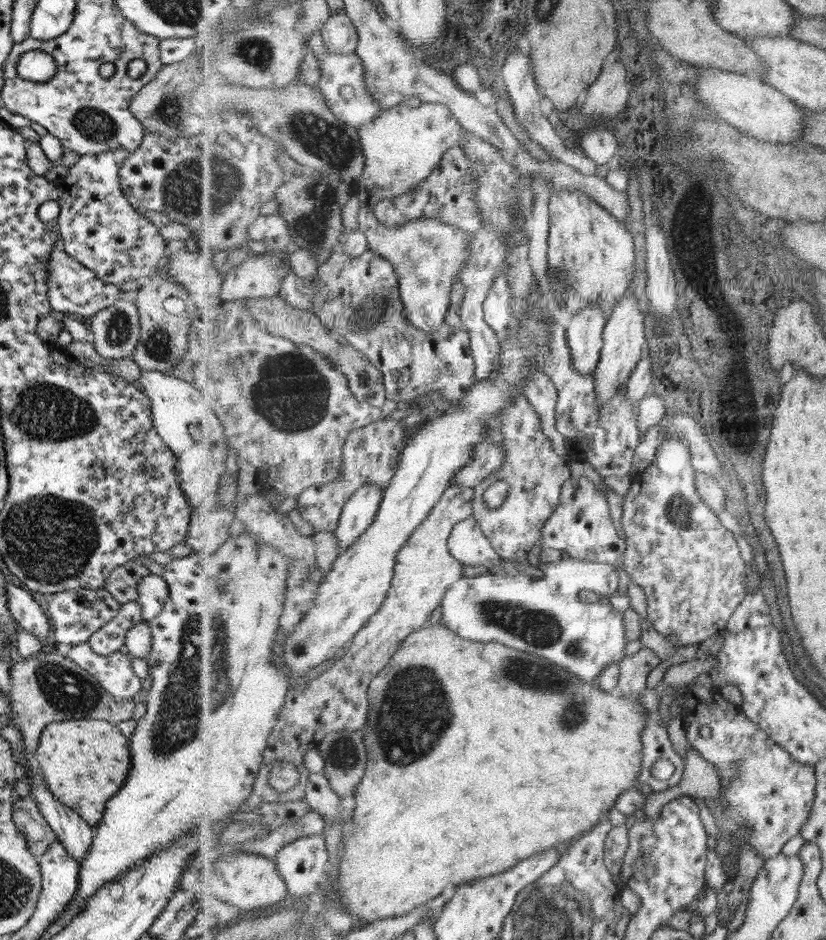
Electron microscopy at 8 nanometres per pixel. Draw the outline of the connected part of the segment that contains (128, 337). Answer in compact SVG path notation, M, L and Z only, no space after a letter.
M117 299L87 320L95 352L105 358L130 358L139 341L138 310L131 302Z

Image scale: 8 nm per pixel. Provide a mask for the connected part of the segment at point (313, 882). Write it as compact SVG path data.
M323 833L284 846L275 857L292 899L319 892L329 873L329 850Z

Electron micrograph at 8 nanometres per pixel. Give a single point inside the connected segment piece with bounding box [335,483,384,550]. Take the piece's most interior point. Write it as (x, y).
(359, 513)

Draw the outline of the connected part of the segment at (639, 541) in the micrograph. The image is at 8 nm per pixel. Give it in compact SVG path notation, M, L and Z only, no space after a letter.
M673 440L673 442L665 442L661 444L655 453L652 463L642 472L636 474L631 479L631 487L628 494L624 498L623 513L621 518L621 527L625 532L628 544L627 550L623 556L623 564L628 576L633 583L639 585L647 596L647 613L648 618L654 627L665 637L670 644L681 646L686 644L701 643L707 639L713 638L721 631L728 628L729 621L737 607L745 600L748 592L748 573L745 566L745 560L741 558L741 550L739 544L733 537L731 530L725 530L725 524L721 524L721 516L717 512L711 512L709 504L705 503L701 496L701 488L697 488L697 480L695 480L695 470L691 466L691 450L689 450L689 442L687 440Z

